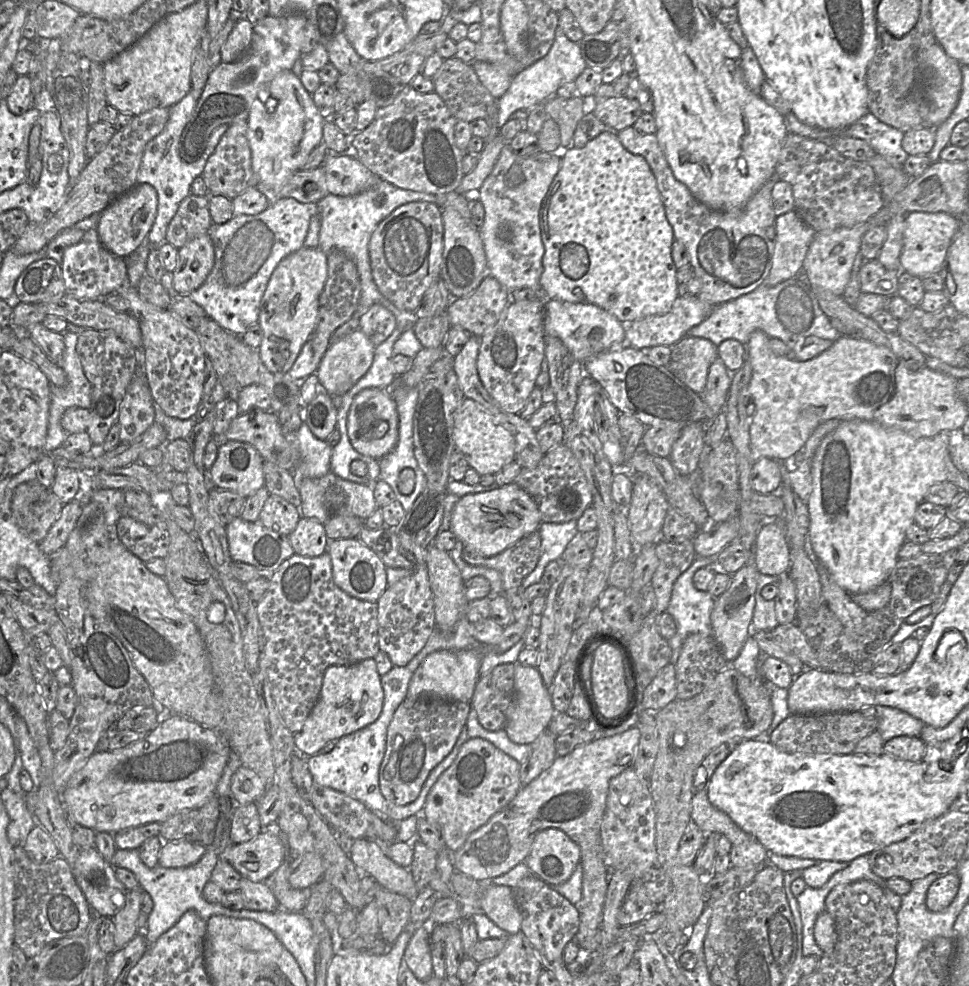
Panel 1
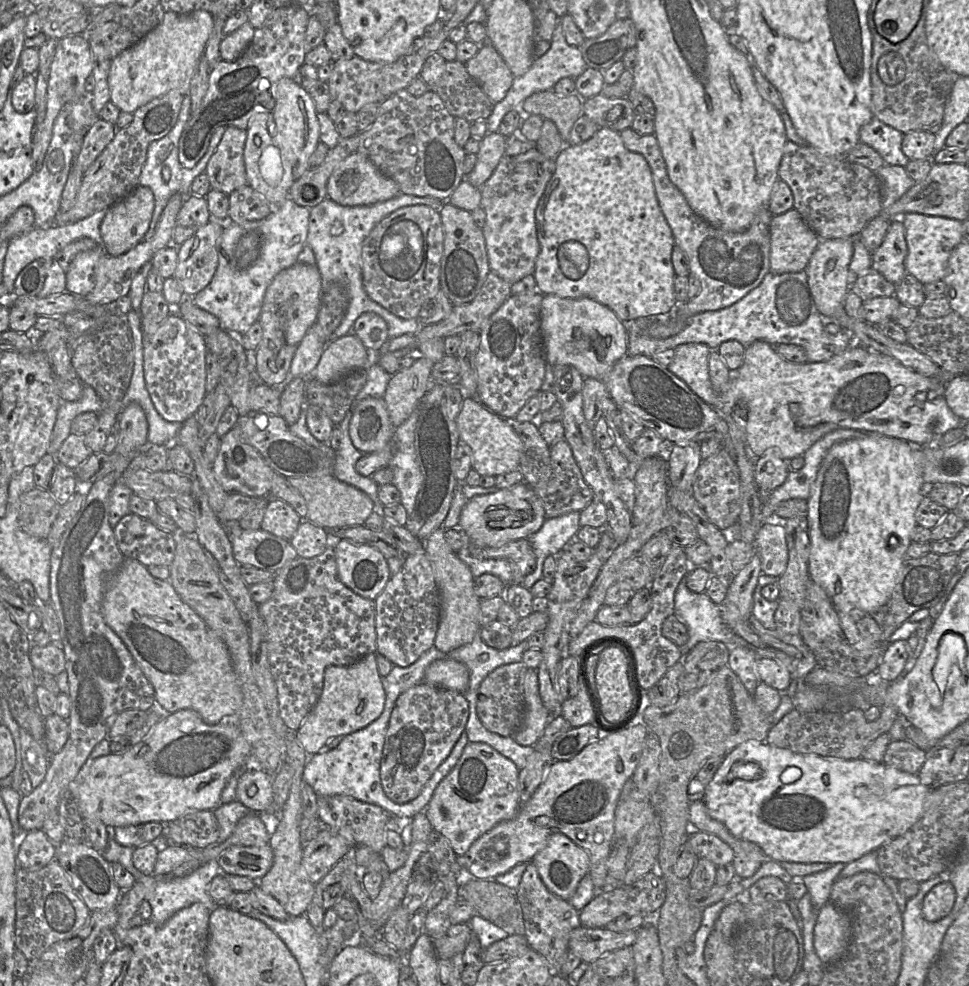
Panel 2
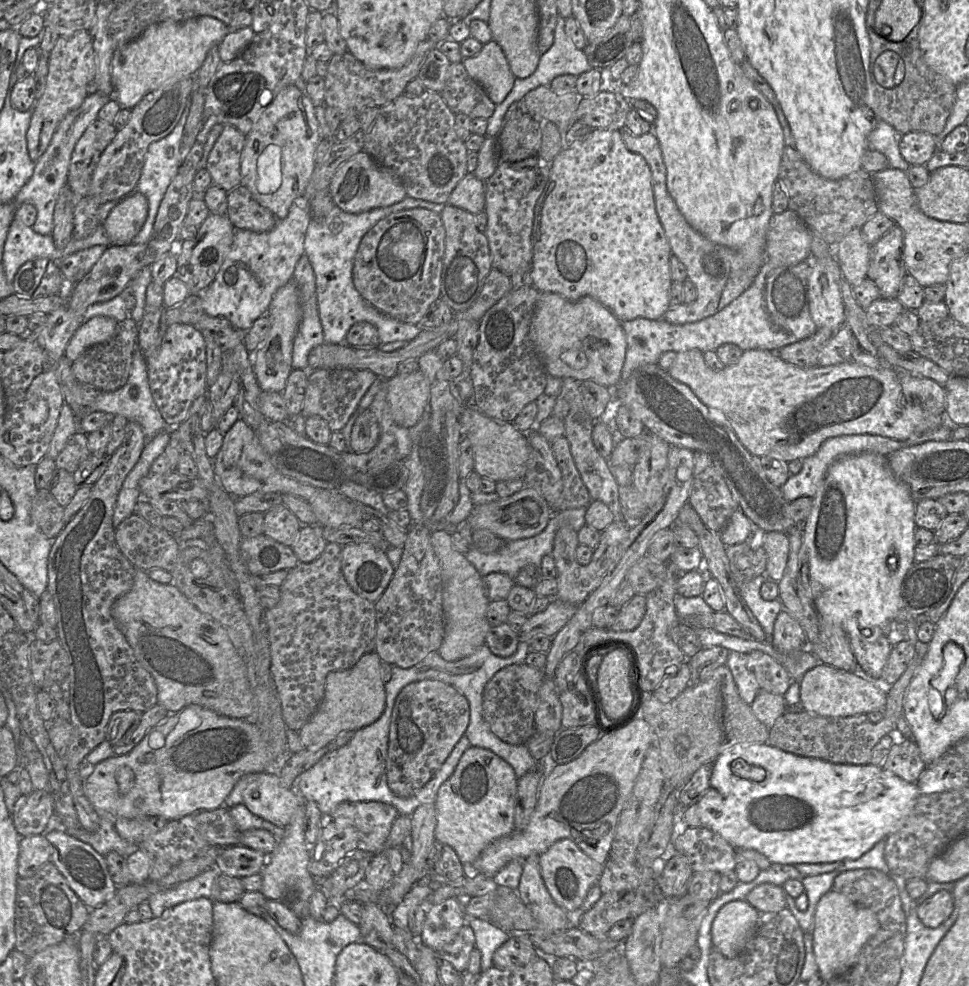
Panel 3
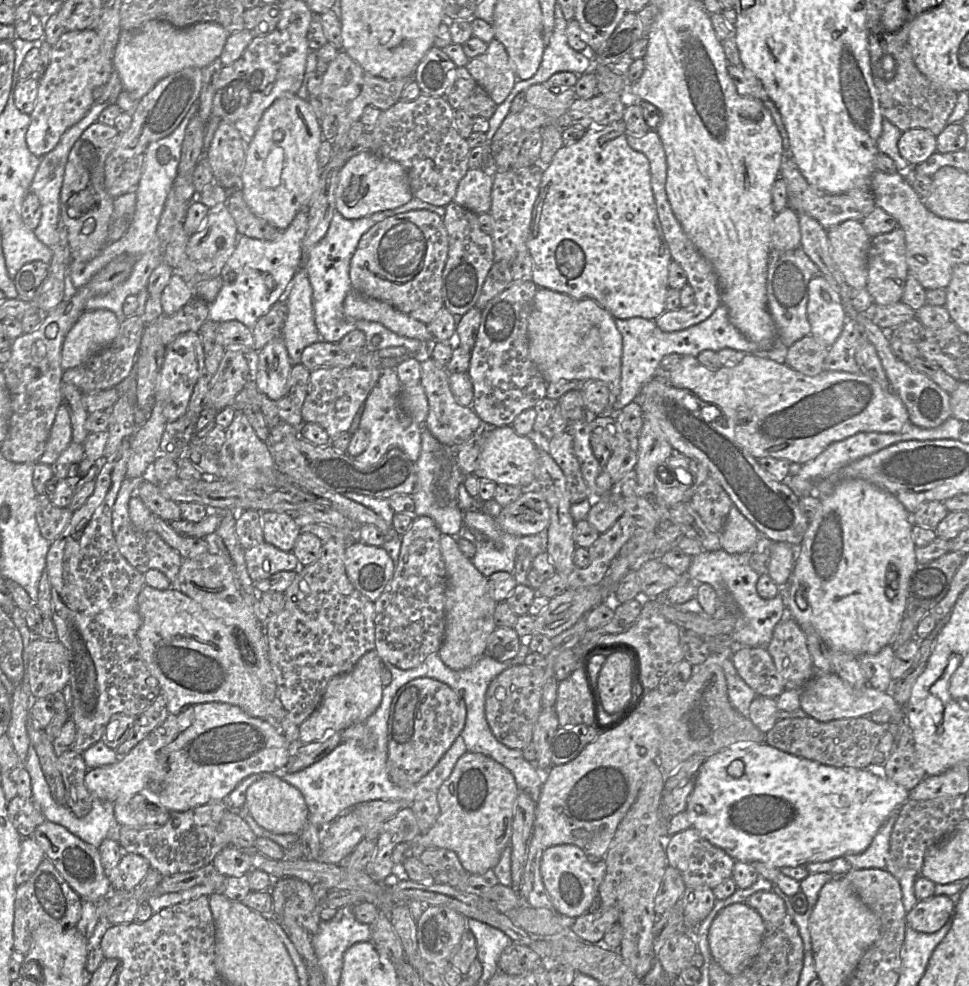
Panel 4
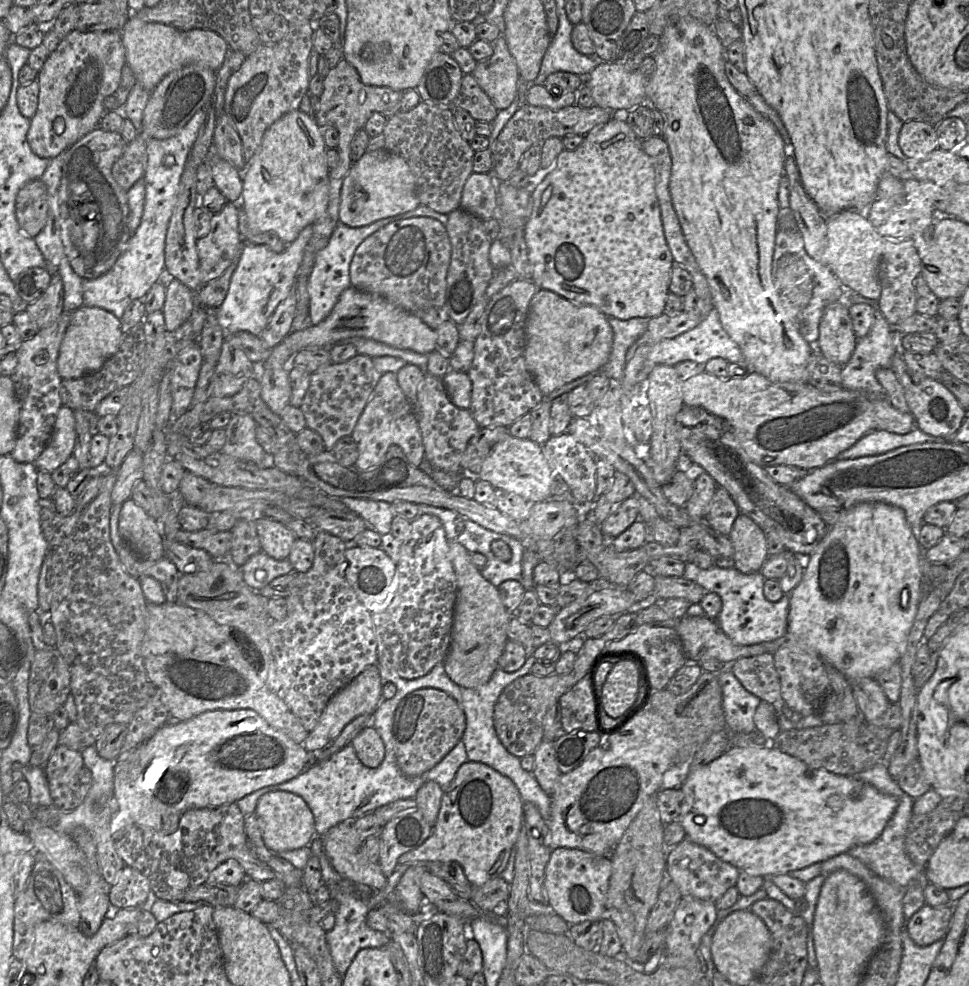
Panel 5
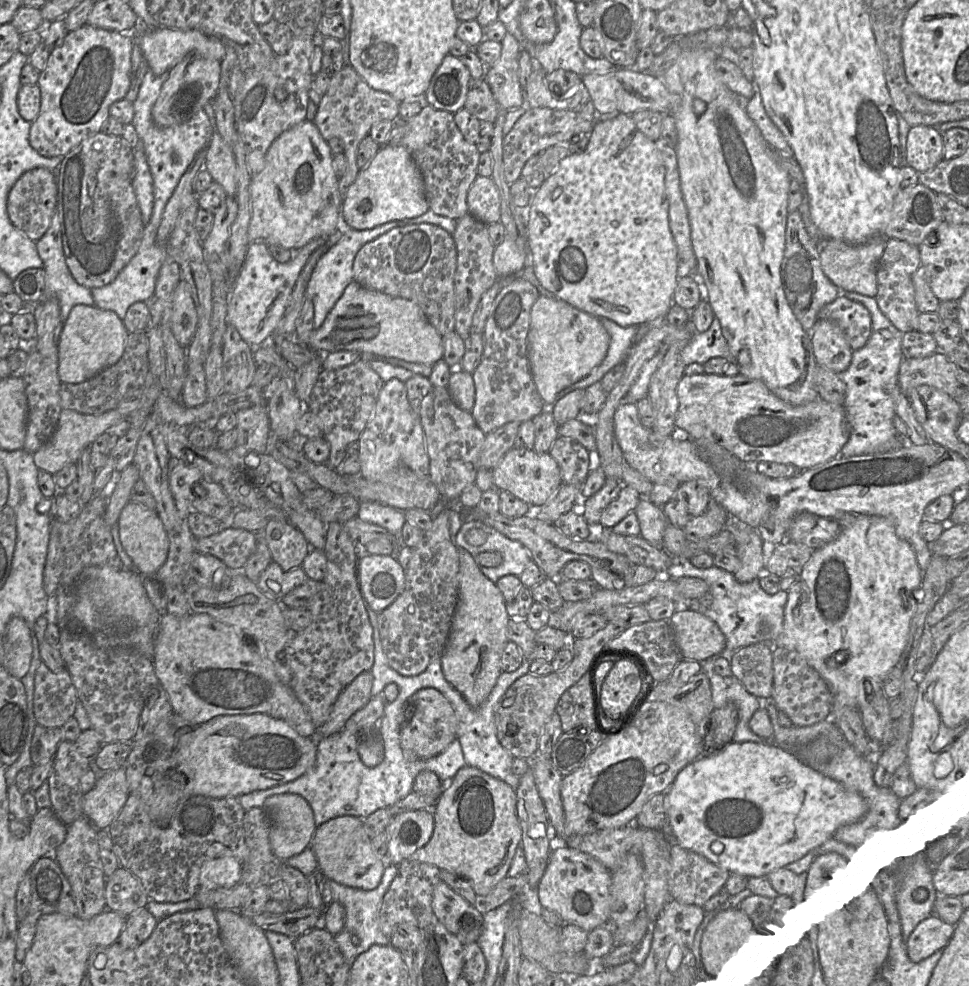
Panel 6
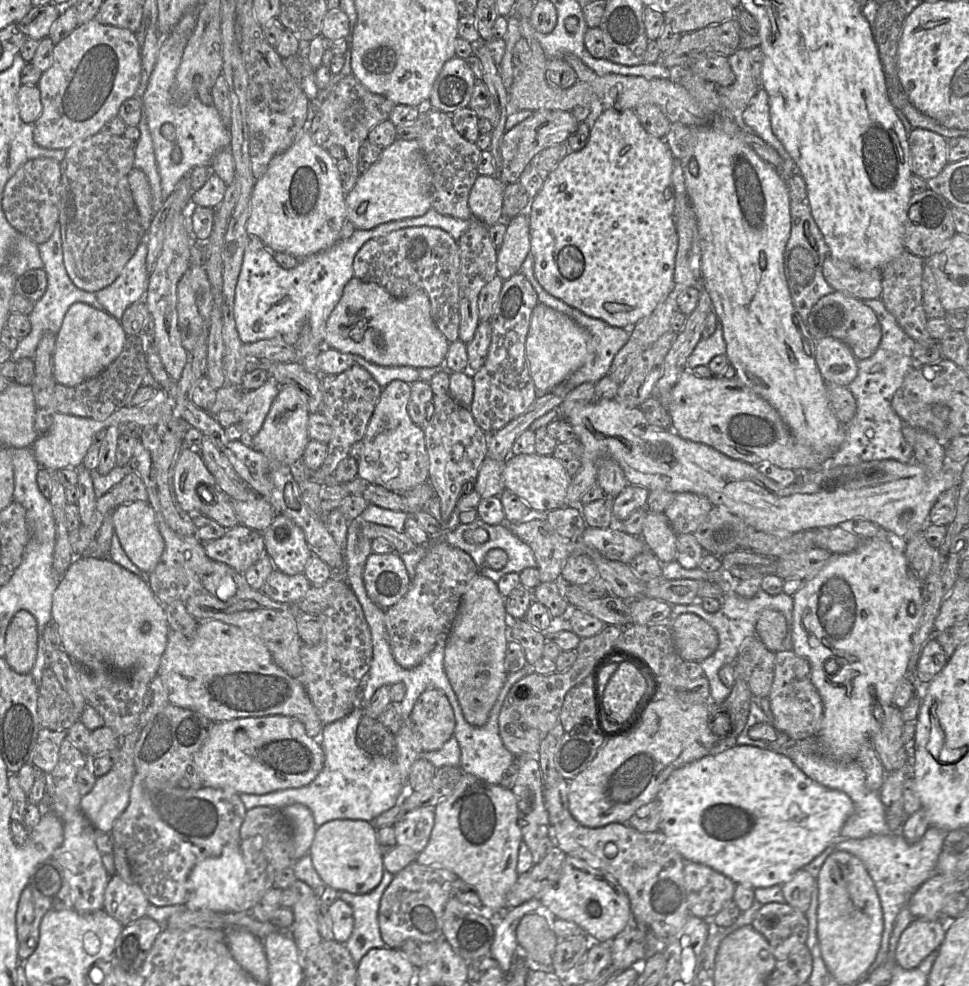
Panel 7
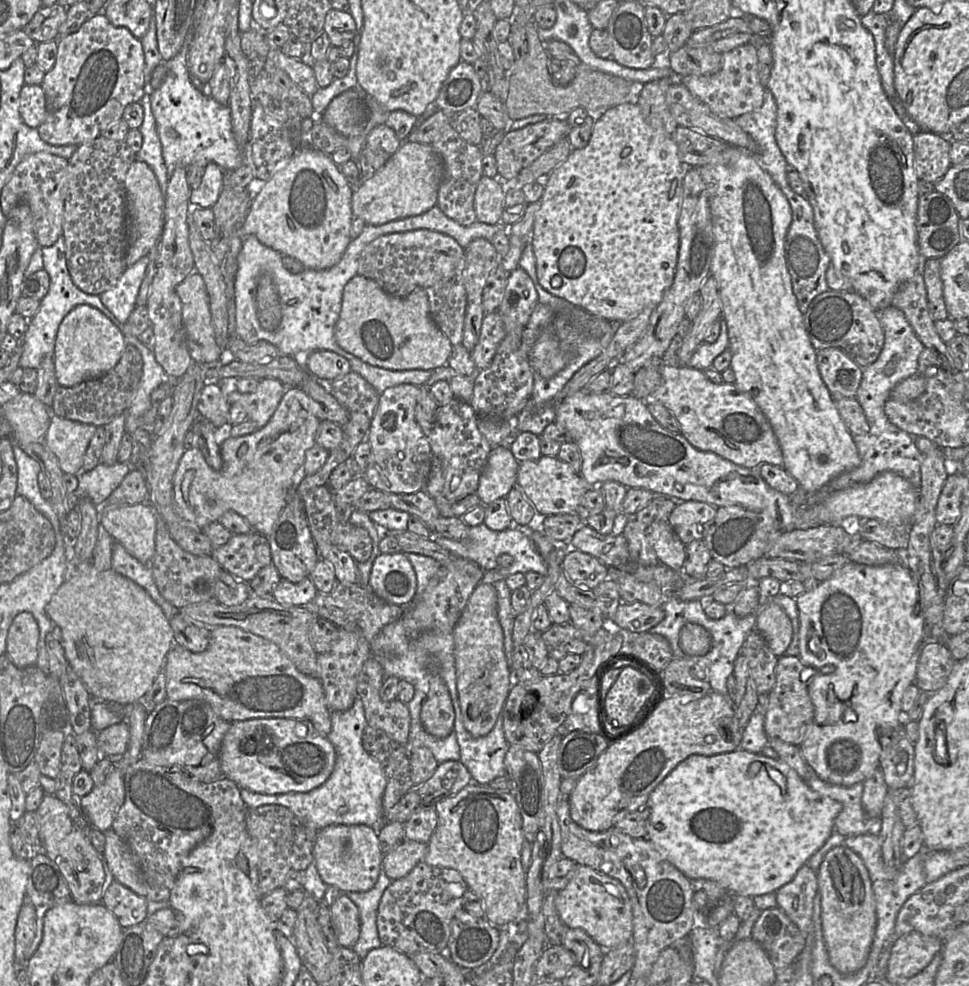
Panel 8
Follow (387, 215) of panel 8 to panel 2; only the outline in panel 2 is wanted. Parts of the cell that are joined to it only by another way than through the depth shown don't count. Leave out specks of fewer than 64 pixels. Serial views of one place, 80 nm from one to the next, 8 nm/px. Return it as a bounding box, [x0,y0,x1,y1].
[327,152,399,206]

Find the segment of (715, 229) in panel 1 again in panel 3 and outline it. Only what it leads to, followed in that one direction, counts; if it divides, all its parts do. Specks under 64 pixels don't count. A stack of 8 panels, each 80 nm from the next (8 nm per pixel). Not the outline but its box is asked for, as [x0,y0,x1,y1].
[620,128,762,325]

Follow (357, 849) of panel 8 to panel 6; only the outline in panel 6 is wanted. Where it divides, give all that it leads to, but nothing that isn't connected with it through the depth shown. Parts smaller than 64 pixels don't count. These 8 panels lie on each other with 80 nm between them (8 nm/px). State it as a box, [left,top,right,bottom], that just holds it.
[311,816,386,890]

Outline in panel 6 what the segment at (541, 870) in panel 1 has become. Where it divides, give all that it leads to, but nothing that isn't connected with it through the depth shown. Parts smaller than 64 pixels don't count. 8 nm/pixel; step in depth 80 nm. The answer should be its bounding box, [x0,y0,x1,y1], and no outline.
[537,844,612,932]

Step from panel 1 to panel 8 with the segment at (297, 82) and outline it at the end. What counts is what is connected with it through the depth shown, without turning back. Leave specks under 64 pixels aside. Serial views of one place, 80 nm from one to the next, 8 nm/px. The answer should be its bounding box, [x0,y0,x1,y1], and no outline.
[239,147,352,269]

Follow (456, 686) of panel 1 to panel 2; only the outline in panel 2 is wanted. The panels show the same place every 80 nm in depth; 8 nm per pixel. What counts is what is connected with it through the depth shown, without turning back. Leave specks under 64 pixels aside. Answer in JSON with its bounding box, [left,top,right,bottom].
[423,659,470,694]

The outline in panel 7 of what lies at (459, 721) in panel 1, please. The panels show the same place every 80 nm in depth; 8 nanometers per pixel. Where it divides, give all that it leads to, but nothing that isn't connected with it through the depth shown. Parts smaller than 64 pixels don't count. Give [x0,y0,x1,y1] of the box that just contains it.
[410,688,456,751]

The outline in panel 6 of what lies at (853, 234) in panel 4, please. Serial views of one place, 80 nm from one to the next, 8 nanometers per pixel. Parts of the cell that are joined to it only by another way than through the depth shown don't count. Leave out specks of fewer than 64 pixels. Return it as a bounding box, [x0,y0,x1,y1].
[820,235,887,297]

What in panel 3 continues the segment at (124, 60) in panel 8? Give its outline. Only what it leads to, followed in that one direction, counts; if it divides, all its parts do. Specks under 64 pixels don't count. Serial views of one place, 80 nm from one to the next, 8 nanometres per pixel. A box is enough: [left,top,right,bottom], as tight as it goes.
[26,30,96,162]

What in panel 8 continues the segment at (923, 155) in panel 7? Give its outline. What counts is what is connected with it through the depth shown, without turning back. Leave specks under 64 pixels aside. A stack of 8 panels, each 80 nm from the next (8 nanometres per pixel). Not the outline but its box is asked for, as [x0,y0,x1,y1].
[913,130,951,183]

